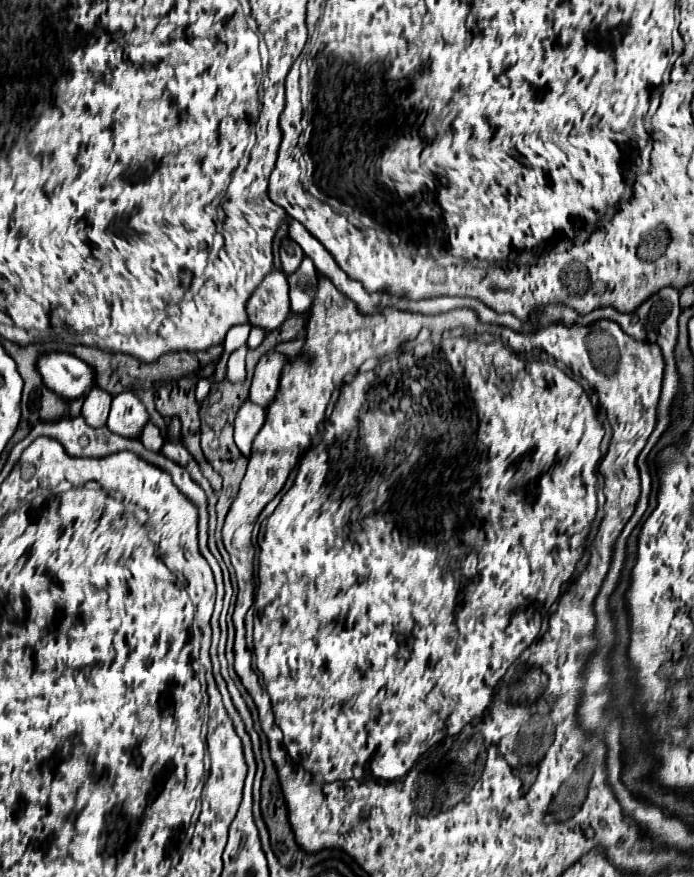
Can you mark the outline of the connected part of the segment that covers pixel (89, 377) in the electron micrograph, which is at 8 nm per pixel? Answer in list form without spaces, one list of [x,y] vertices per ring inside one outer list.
[[[61,351],[41,353],[37,357],[37,371],[43,383],[65,399],[77,399],[85,395],[95,383],[93,369],[89,369],[89,365]]]

